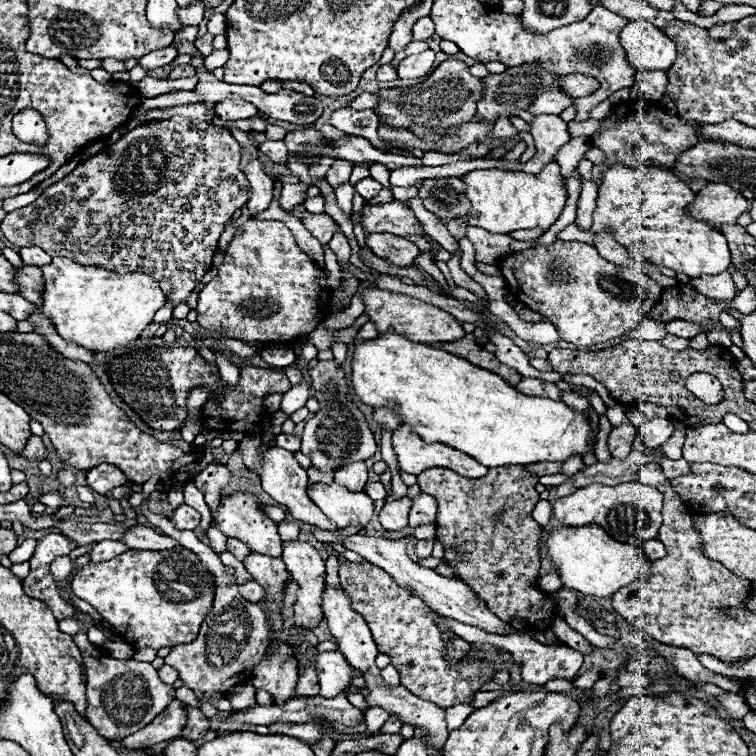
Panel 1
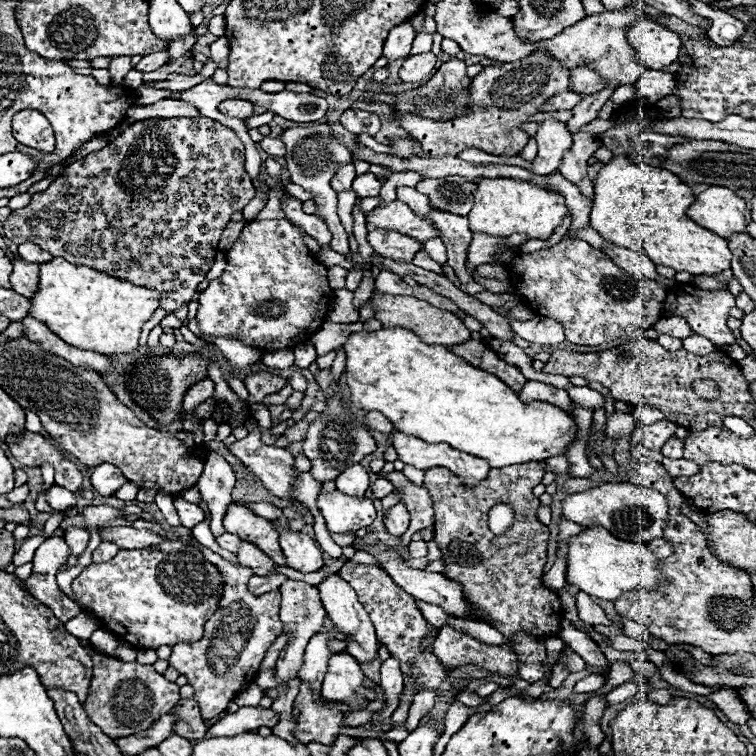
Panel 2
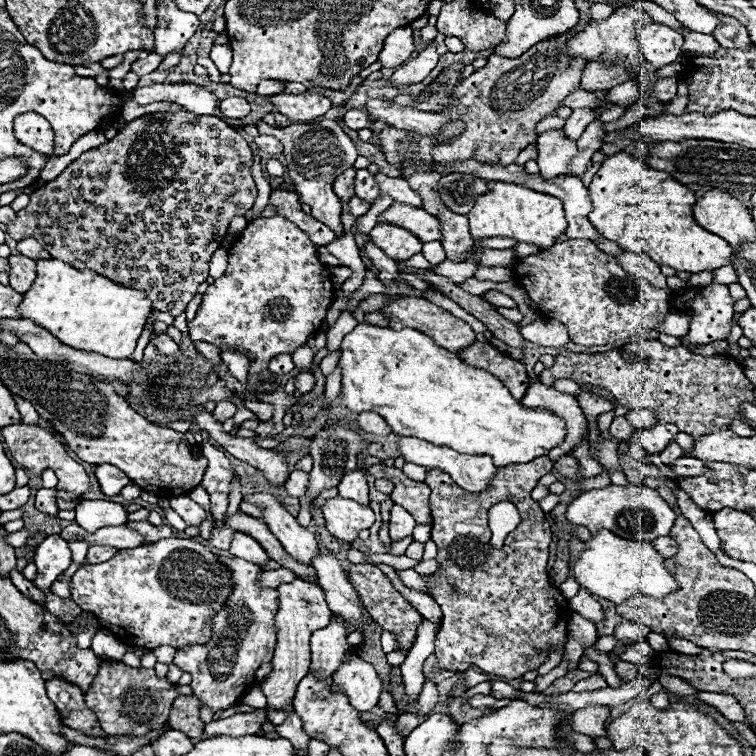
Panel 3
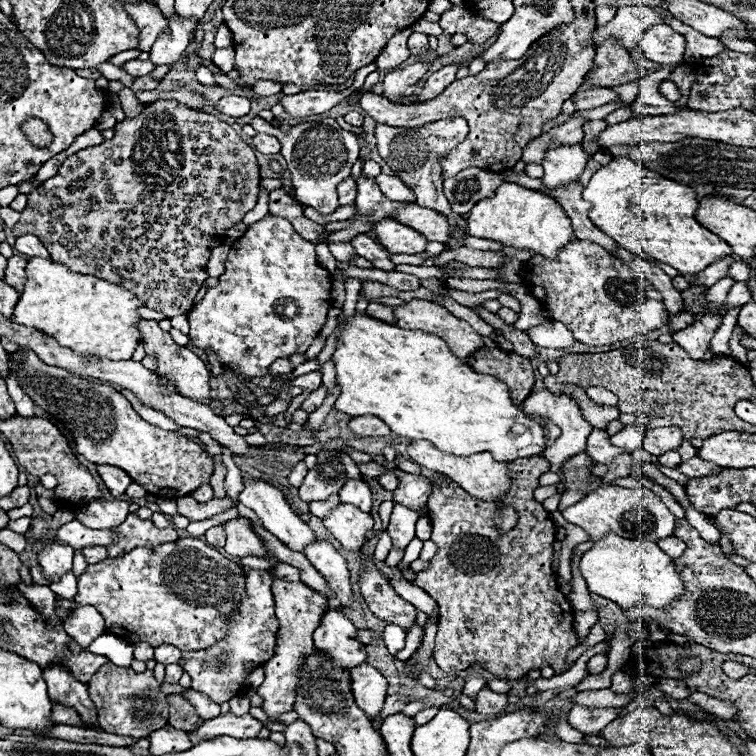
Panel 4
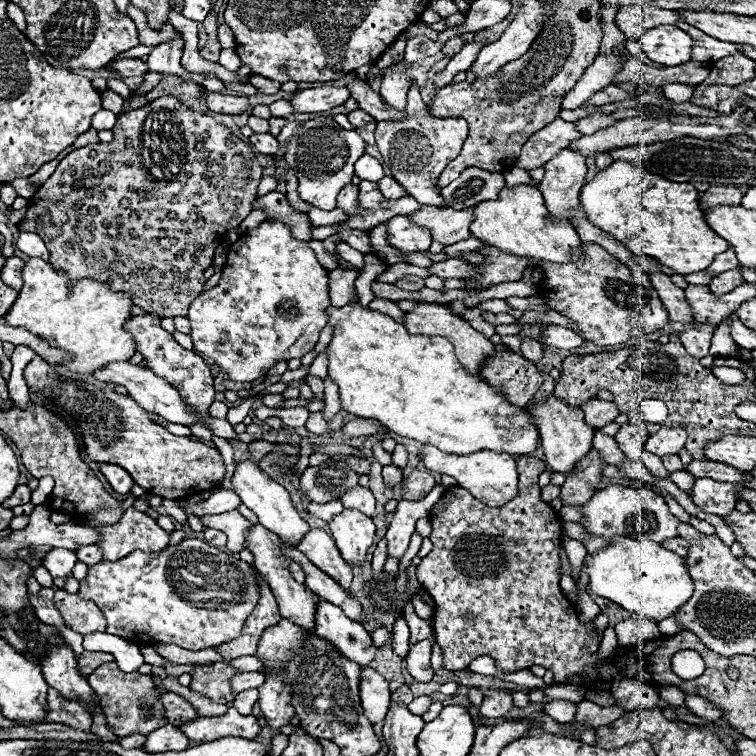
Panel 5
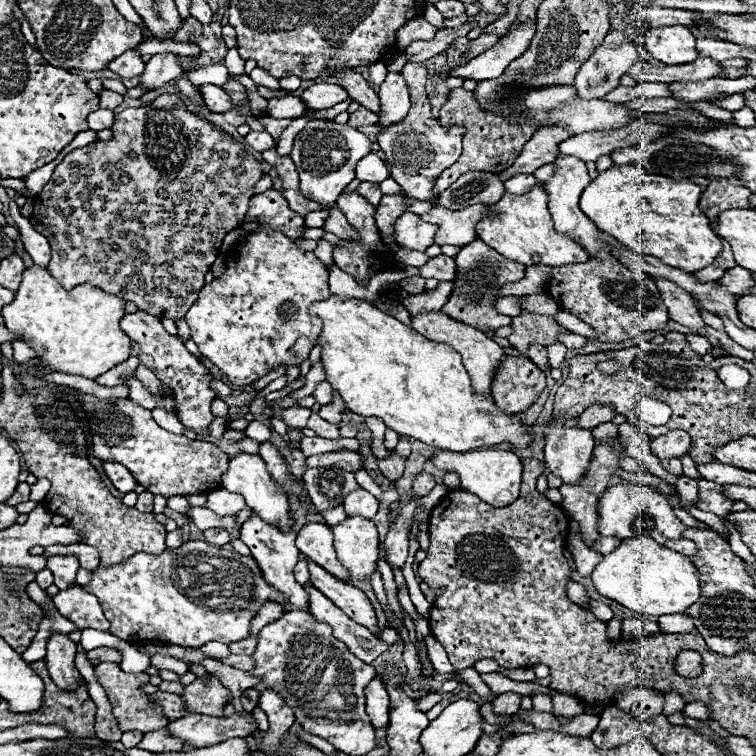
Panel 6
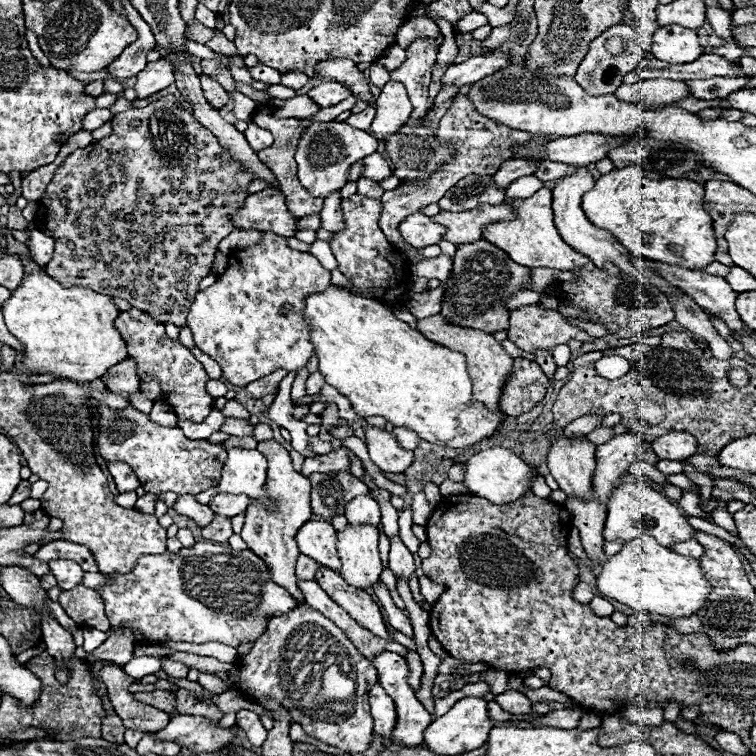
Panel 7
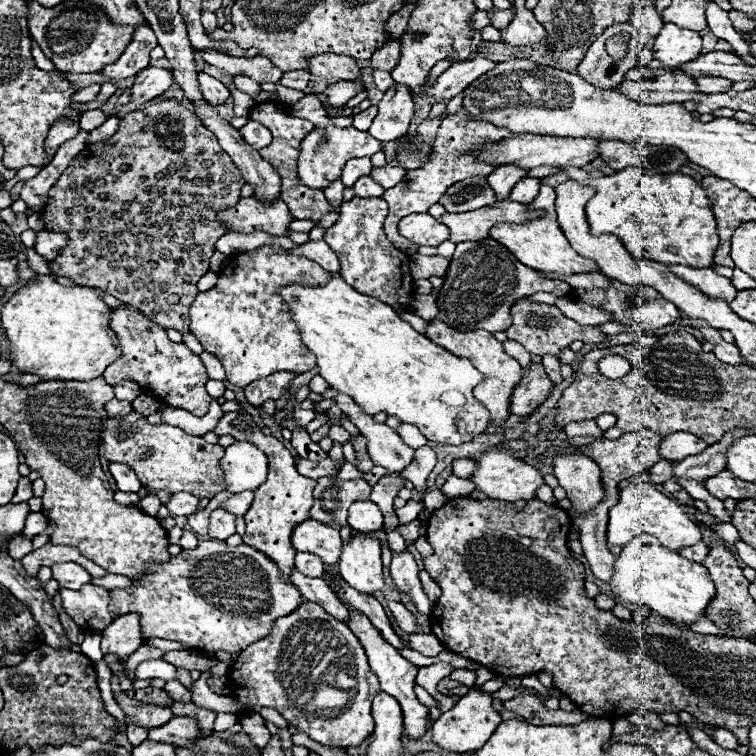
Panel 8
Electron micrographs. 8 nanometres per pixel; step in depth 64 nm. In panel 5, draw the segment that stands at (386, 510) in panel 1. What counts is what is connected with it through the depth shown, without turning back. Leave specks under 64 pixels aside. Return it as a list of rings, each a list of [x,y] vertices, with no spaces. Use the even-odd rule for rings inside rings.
[[[436,484],[434,490],[424,498],[424,500],[418,500],[418,502],[408,502],[408,500],[400,500],[398,506],[396,506],[396,512],[392,516],[392,522],[388,524],[388,532],[386,532],[386,538],[388,538],[388,556],[394,556],[394,558],[402,558],[402,554],[406,552],[408,544],[410,544],[410,536],[414,534],[414,524],[418,518],[424,518],[430,514],[430,508],[434,506],[434,502],[440,500],[442,492],[446,488]]]

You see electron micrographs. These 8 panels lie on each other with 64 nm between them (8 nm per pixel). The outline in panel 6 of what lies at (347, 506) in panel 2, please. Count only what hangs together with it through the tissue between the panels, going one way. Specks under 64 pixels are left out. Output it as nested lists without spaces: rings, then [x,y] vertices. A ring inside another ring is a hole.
[[[346,516],[344,522],[332,526],[332,532],[338,558],[352,574],[352,580],[372,576],[380,544],[374,522],[362,516]]]

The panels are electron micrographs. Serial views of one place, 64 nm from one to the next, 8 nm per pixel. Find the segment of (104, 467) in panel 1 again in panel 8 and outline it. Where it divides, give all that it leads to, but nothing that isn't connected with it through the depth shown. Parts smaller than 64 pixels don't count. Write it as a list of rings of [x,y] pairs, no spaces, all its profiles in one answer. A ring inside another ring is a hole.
[[[110,464],[110,472],[118,484],[120,492],[138,492],[142,488],[140,480],[136,478],[134,470],[126,464]]]

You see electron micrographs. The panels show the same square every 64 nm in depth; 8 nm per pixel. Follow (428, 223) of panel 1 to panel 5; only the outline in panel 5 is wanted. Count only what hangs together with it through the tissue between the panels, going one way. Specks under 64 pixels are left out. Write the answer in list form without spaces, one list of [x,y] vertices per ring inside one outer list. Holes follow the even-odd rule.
[[[384,176],[384,178],[378,182],[378,188],[380,188],[380,192],[382,192],[388,200],[398,200],[398,198],[408,196],[408,192],[406,192],[392,176]]]

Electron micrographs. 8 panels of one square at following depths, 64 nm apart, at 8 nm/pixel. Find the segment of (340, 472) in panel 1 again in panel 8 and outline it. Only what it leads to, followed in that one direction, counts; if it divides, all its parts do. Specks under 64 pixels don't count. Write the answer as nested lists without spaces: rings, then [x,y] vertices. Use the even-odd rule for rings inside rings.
[[[358,500],[348,510],[348,524],[358,532],[378,532],[382,530],[382,512],[370,500]]]

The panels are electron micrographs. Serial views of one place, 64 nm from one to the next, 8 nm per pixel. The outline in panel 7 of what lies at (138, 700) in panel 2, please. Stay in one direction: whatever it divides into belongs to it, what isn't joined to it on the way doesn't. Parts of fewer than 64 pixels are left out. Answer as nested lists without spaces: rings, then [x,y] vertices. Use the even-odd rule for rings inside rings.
[[[104,664],[100,670],[100,678],[108,688],[108,698],[116,710],[116,714],[122,718],[124,728],[140,730],[140,732],[158,732],[168,722],[170,716],[150,704],[144,704],[132,696],[128,690],[130,684],[136,682],[136,678],[128,676],[118,664]]]

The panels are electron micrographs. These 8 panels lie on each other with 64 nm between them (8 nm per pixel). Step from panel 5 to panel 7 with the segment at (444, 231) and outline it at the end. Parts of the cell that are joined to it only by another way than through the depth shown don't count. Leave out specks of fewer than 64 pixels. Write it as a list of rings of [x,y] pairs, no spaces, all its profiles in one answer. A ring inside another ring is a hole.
[[[480,204],[464,212],[440,210],[436,216],[432,216],[432,222],[438,222],[446,228],[444,240],[452,244],[464,244],[464,242],[476,242],[476,238],[482,238],[484,224],[502,222],[508,218],[514,218],[514,212],[510,206]]]

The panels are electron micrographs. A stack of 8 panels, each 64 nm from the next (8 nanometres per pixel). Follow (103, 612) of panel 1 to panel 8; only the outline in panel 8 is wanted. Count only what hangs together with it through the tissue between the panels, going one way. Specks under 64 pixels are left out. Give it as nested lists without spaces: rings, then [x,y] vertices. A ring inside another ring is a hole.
[[[212,540],[198,542],[194,550],[182,550],[178,556],[170,556],[170,560],[164,564],[152,562],[142,576],[132,578],[132,586],[110,590],[112,618],[116,620],[126,614],[140,614],[144,638],[176,640],[186,646],[198,646],[204,650],[220,648],[228,652],[240,652],[258,638],[264,638],[274,618],[280,618],[280,614],[290,614],[296,610],[296,606],[300,606],[300,602],[300,592],[278,576],[276,566],[272,566],[264,554],[244,544],[228,546],[226,542]]]

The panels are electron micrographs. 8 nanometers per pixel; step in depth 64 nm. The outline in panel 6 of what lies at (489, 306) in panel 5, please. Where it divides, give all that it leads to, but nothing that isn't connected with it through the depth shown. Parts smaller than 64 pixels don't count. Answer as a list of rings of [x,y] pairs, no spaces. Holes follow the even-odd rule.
[[[505,296],[497,298],[494,307],[504,315],[514,317],[518,316],[521,312],[520,301],[523,296]]]

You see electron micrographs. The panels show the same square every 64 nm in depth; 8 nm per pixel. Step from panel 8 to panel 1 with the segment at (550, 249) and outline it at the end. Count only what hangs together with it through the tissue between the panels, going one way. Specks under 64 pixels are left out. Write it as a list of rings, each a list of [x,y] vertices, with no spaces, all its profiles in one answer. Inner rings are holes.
[[[558,162],[546,164],[538,174],[526,174],[522,170],[472,170],[462,176],[466,184],[464,194],[470,200],[468,224],[484,228],[494,234],[510,234],[514,230],[544,228],[548,230],[566,204],[566,180],[560,174]]]

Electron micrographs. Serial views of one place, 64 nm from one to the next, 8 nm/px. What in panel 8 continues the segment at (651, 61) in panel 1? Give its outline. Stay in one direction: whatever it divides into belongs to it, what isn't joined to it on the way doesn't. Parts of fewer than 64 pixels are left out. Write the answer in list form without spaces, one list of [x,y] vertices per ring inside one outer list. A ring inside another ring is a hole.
[[[664,24],[654,42],[654,58],[668,68],[678,68],[700,56],[702,38],[698,32],[680,28],[676,24]]]

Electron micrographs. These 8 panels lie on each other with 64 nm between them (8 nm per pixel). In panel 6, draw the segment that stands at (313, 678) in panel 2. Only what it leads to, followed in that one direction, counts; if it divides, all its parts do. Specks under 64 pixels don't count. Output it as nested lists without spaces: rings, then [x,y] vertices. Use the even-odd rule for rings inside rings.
[[[306,584],[310,592],[310,610],[316,616],[316,620],[326,622],[332,628],[332,636],[342,638],[344,644],[348,644],[354,654],[366,664],[374,662],[382,652],[390,648],[390,644],[380,642],[368,628],[352,622],[336,604],[332,604],[328,598],[324,598],[320,592],[316,592],[314,586]]]

